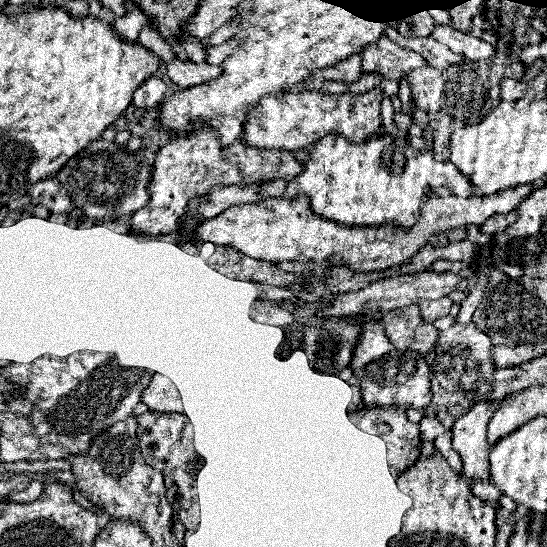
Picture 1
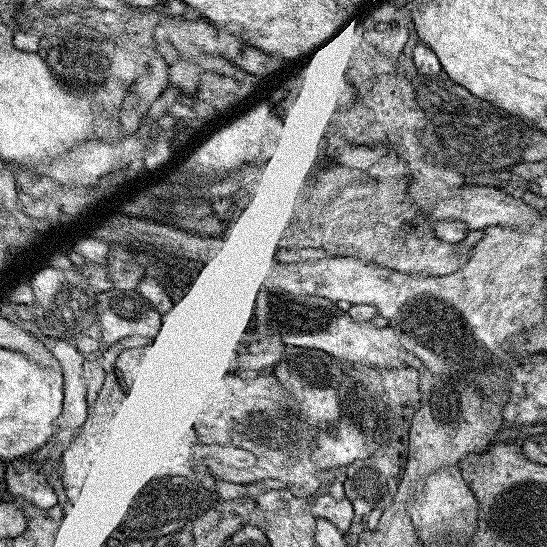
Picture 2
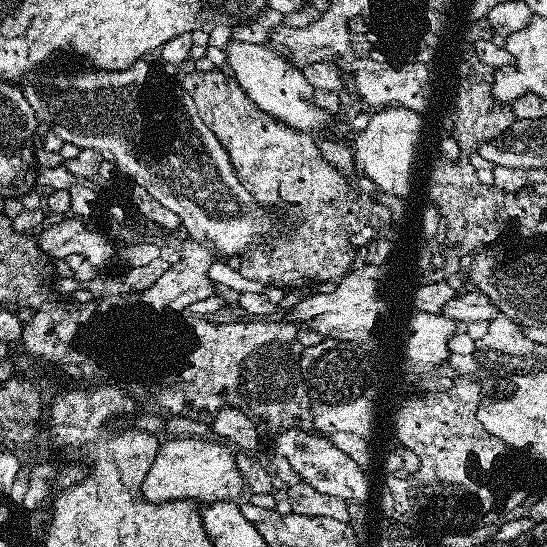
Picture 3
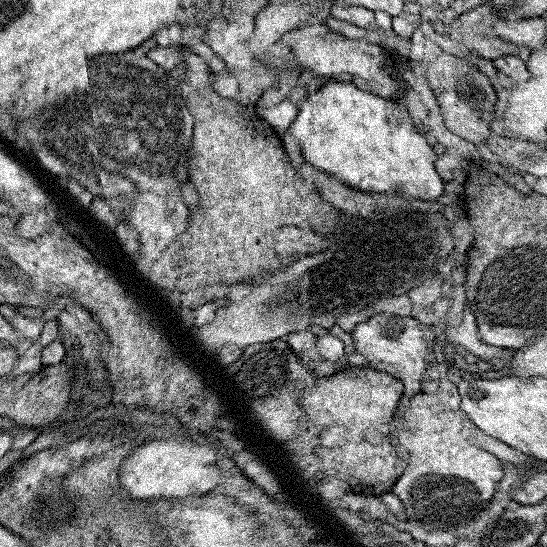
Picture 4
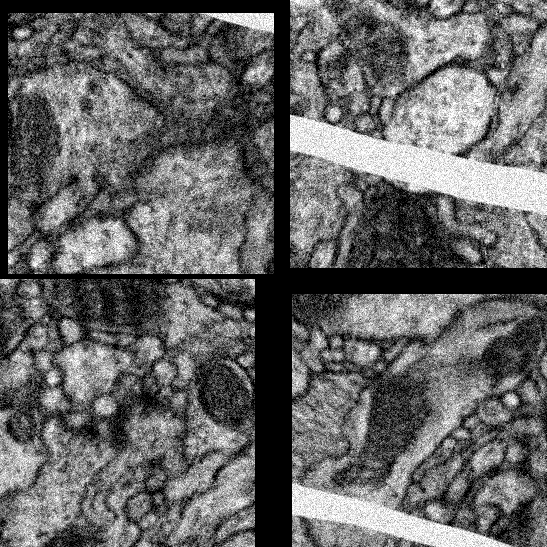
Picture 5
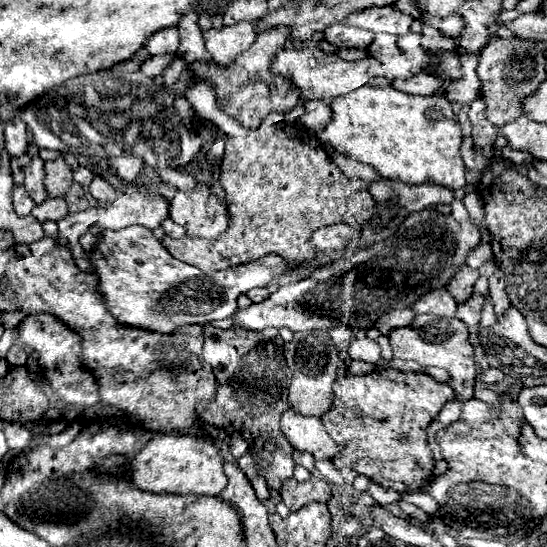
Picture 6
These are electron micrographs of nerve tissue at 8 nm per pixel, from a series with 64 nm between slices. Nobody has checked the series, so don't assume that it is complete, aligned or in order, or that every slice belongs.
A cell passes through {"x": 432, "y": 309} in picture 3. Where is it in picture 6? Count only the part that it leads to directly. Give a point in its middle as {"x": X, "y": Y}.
{"x": 460, "y": 289}

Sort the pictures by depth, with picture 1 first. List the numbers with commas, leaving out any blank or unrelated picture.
1, 2, 6, 4, 3, 5

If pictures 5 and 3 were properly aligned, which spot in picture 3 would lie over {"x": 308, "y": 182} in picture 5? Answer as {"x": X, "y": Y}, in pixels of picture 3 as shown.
{"x": 476, "y": 191}

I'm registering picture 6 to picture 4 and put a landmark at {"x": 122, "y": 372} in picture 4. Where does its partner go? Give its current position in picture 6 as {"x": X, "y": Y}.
{"x": 106, "y": 370}

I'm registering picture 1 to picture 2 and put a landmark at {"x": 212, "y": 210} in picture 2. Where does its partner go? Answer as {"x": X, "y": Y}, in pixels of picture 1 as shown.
{"x": 346, "y": 264}

